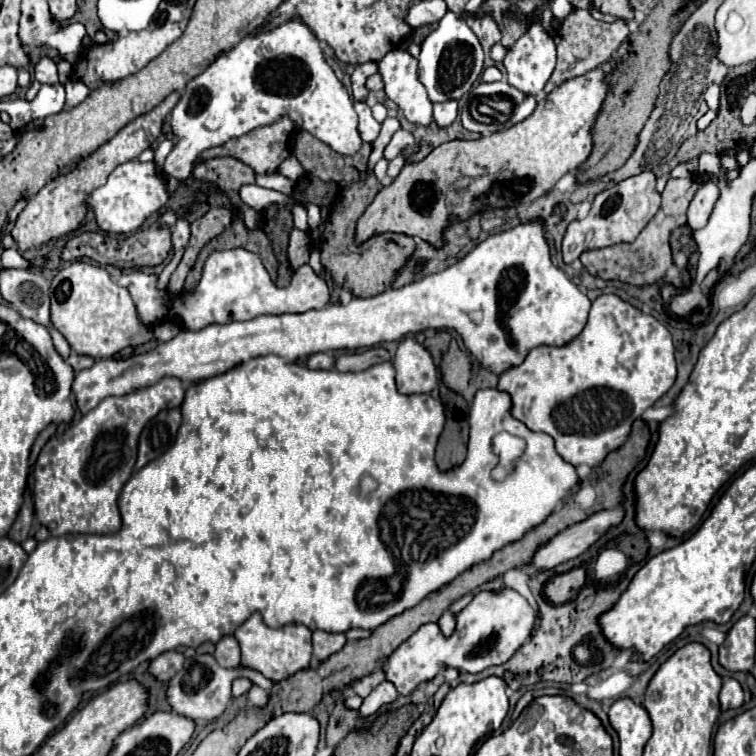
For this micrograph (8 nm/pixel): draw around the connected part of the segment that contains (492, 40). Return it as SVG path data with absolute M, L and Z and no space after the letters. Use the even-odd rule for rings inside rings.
M485 15L485 17L475 17L475 19L469 19L469 27L473 29L473 33L477 35L477 39L481 41L483 45L483 51L489 53L489 49L501 39L501 33L499 33L499 27L497 23Z

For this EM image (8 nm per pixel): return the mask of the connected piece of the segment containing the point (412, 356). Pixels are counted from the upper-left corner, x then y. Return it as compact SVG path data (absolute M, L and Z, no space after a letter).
M413 337L399 343L393 357L393 367L397 371L399 393L431 393L439 385L433 357Z

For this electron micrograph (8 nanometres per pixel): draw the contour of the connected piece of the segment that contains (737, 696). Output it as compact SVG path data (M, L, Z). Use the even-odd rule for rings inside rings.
M727 677L723 681L719 701L721 701L721 709L735 709L735 707L743 705L743 689L741 689L737 679Z

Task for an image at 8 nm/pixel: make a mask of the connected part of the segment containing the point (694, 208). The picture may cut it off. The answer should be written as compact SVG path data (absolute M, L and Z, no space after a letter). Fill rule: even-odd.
M707 181L699 191L697 195L693 197L691 205L689 205L689 211L687 211L687 225L697 231L701 227L707 225L709 217L711 217L711 211L713 211L713 205L717 201L717 183L713 181Z

